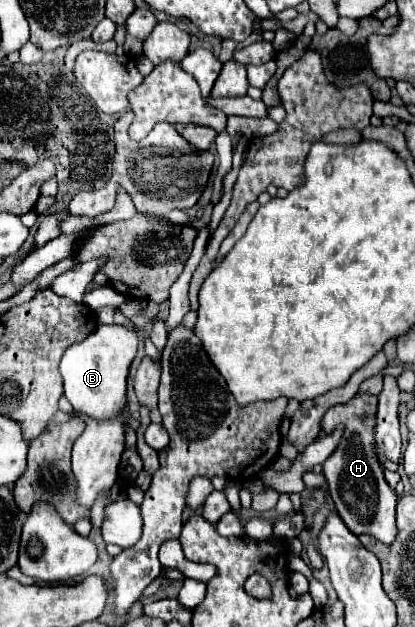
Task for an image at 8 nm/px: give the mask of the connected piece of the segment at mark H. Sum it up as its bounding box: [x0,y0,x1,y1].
[321,394,397,546]

